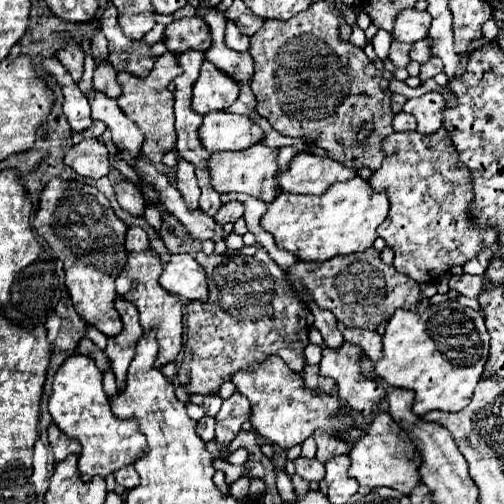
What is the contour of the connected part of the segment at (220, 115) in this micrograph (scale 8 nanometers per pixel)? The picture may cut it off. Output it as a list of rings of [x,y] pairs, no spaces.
[[[209,112],[199,126],[199,140],[205,150],[245,150],[263,140],[263,130],[247,116],[231,112]]]

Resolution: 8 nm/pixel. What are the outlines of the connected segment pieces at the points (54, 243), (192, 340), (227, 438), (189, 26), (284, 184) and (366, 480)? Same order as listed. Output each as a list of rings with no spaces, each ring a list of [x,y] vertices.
[[[51,178],[39,192],[39,208],[33,220],[39,236],[43,236],[55,256],[63,260],[67,274],[65,286],[71,294],[77,314],[105,336],[115,336],[123,328],[113,300],[115,278],[125,266],[125,232],[127,226],[115,216],[109,200],[95,188],[81,180]]]
[[[261,244],[241,250],[255,250],[255,254],[197,254],[197,262],[207,272],[209,298],[207,302],[187,304],[185,354],[177,370],[179,384],[189,386],[191,394],[217,392],[235,370],[263,362],[269,354],[281,356],[293,372],[301,372],[305,366],[303,350],[309,344],[305,318],[309,310],[287,284],[287,274],[267,256]]]
[[[233,392],[231,398],[223,400],[223,406],[219,410],[219,414],[215,416],[217,424],[215,424],[215,442],[221,450],[221,460],[227,460],[227,448],[233,442],[233,438],[241,432],[243,422],[247,422],[251,418],[251,406],[249,400],[239,394]]]
[[[201,16],[193,18],[181,18],[171,22],[165,28],[165,46],[173,54],[181,54],[185,50],[199,50],[205,52],[211,46],[211,36],[209,36],[209,26]]]
[[[297,152],[289,162],[289,168],[277,174],[277,182],[281,192],[321,194],[333,182],[345,182],[355,174],[357,170],[349,170],[331,158],[321,158],[309,152]]]
[[[387,412],[375,414],[371,424],[365,428],[365,434],[353,444],[349,458],[351,458],[351,468],[347,470],[347,474],[355,478],[361,486],[367,486],[367,488],[389,486],[399,490],[401,494],[409,494],[419,484],[417,468],[419,468],[421,456],[417,454],[415,446],[407,440],[405,432],[393,422],[393,418]]]

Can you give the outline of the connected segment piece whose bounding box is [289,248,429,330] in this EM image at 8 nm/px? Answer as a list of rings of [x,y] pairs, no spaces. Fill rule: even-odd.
[[[373,248],[361,254],[331,258],[319,264],[297,262],[289,270],[289,282],[295,286],[297,292],[309,290],[313,300],[319,304],[319,308],[333,312],[337,320],[349,328],[371,330],[377,328],[379,322],[389,320],[397,308],[405,308],[405,310],[419,308],[419,312],[423,312],[429,306],[429,300],[423,298],[419,284],[409,276],[399,274],[393,266],[383,264],[379,252]]]

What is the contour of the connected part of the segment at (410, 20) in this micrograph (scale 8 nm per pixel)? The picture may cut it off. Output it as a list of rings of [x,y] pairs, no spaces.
[[[409,8],[397,16],[391,36],[399,42],[413,44],[417,40],[427,38],[429,24],[431,24],[431,16],[427,12],[417,12],[415,8]]]

